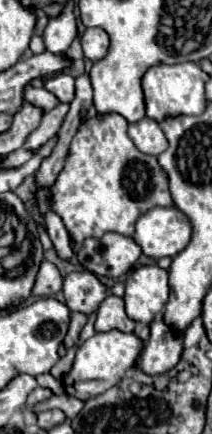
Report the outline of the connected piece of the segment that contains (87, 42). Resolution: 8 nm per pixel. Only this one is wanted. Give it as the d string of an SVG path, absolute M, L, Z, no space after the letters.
M89 27L83 35L81 35L81 47L87 59L91 59L93 63L103 59L107 55L109 49L109 35L99 29L99 27Z

